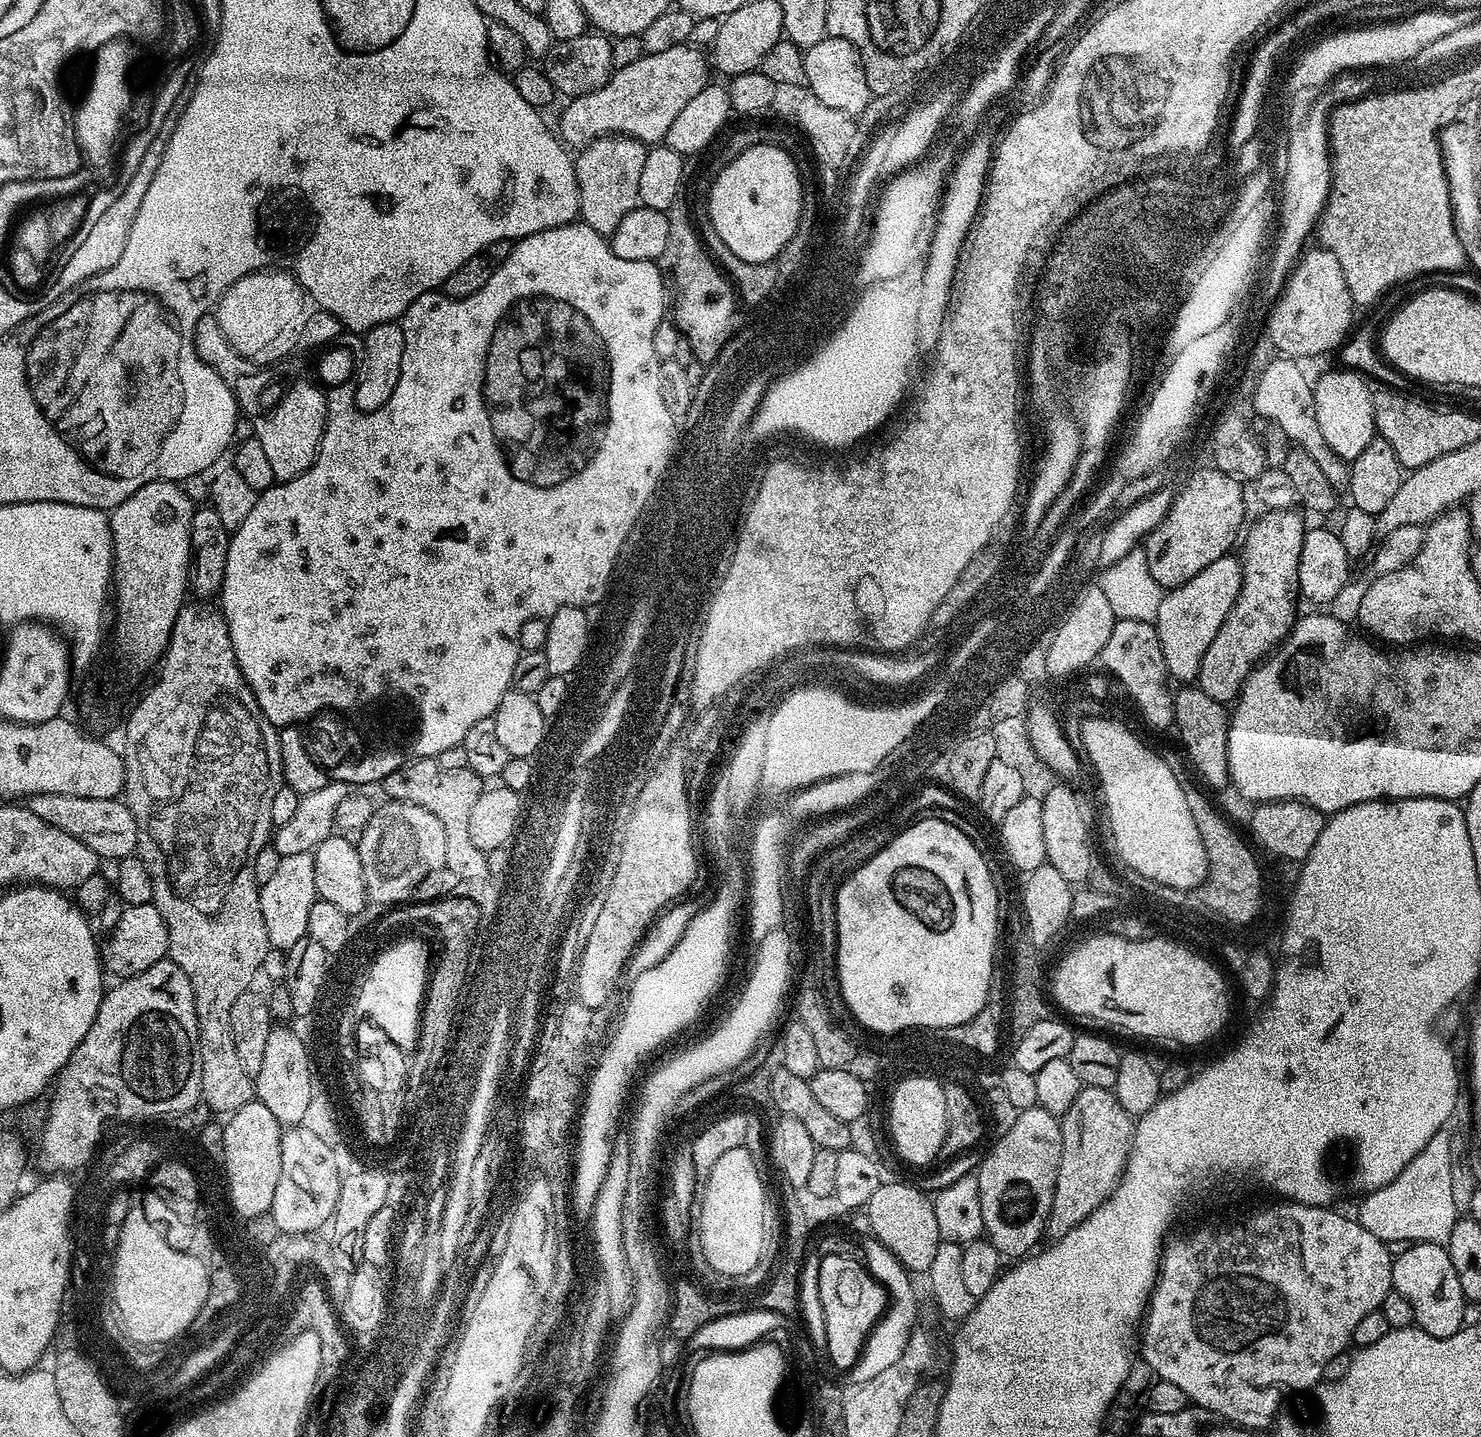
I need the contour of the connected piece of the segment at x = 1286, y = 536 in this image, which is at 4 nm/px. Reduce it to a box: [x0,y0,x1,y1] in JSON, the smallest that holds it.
[1198,507,1306,705]

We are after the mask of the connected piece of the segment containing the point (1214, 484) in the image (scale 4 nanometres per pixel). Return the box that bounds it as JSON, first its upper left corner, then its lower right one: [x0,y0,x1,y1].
[1142,471,1246,590]

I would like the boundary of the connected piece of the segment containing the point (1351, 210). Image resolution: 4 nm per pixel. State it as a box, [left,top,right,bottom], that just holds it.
[1318,83,1465,305]

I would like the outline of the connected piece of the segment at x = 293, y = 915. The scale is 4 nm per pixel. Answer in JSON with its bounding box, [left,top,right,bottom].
[259,852,317,950]

